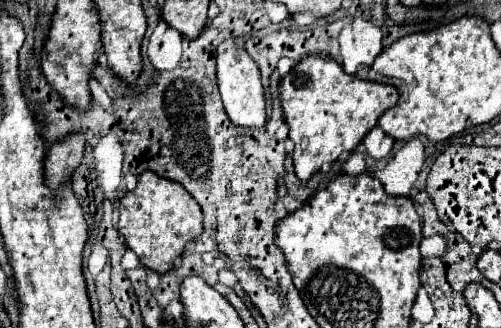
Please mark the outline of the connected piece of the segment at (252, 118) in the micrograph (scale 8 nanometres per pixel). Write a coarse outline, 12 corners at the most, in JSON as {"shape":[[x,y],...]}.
{"shape":[[233,39],[217,49],[217,83],[233,125],[265,125],[257,63]]}

